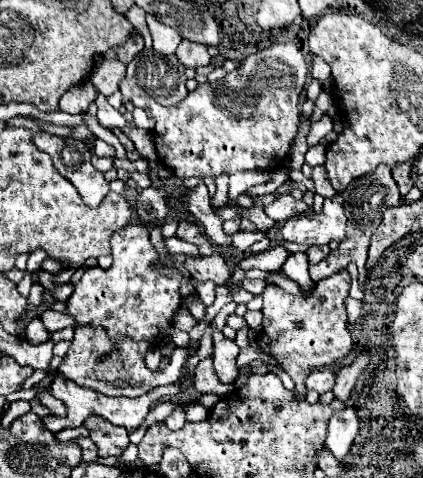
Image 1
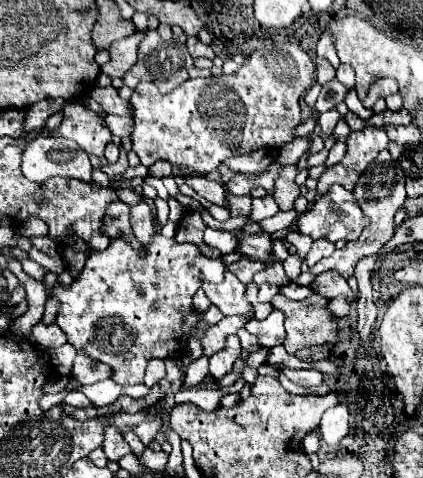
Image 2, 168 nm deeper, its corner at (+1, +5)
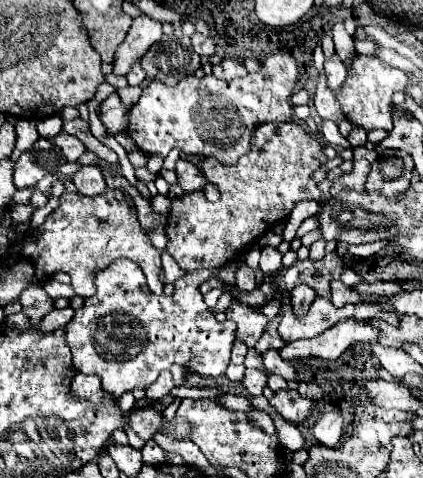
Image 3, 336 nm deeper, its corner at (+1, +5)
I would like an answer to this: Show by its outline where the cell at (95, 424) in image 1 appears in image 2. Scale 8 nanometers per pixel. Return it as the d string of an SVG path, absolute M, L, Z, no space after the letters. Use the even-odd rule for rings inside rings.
M107 427L105 441L103 441L103 451L109 457L109 461L119 461L121 457L131 453L131 447L125 443L121 431L115 431L115 427Z

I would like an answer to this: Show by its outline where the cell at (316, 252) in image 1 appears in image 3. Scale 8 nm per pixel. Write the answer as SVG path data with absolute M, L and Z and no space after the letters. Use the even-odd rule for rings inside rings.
M319 239L319 241L315 241L315 243L311 245L311 249L309 249L309 259L311 259L311 261L319 261L319 259L323 259L327 253L333 253L335 249L337 249L337 243L335 243L335 241Z

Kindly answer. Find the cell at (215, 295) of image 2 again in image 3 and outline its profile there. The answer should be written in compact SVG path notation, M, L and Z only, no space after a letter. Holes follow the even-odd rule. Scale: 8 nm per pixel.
M233 301L233 305L225 311L227 319L233 319L237 323L237 339L243 341L247 347L255 347L257 339L261 337L267 317L261 311L255 311L247 305L241 305Z

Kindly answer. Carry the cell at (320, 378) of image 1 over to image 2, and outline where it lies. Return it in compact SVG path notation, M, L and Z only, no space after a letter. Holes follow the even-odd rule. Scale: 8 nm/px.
M281 367L281 373L297 383L297 385L303 385L303 387L315 387L315 385L321 385L323 383L323 375L315 369L289 369L289 367Z

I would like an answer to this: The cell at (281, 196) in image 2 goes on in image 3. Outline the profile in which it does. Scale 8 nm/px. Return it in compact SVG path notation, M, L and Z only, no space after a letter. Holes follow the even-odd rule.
M289 121L259 125L253 133L251 151L235 165L223 165L217 159L205 159L199 165L207 181L215 183L221 191L221 199L217 203L205 201L203 191L185 193L181 199L171 201L173 205L167 215L165 229L169 239L167 251L185 271L221 267L225 261L247 251L253 239L269 231L267 227L287 217L297 201L319 199L321 193L309 175L325 161L327 157L321 153L321 141L307 133L299 123Z

